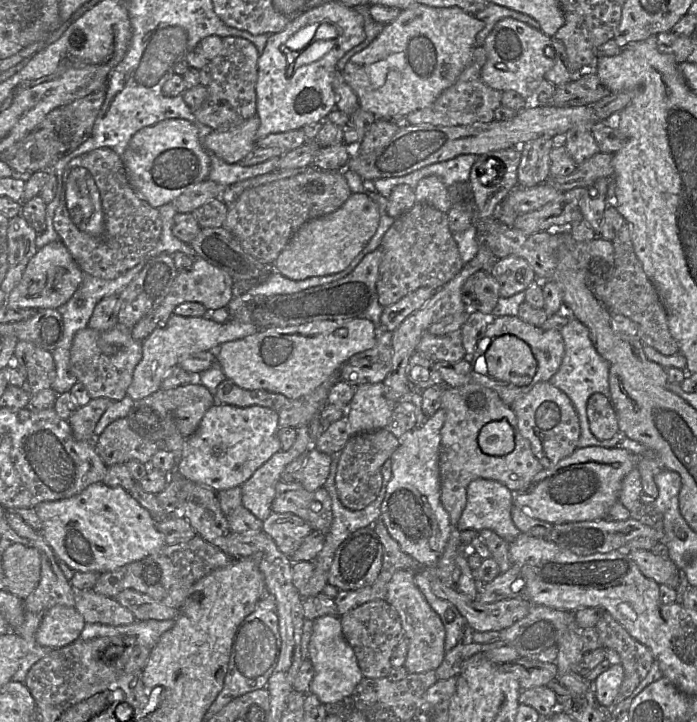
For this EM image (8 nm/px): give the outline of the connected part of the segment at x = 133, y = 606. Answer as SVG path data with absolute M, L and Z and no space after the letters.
M133 589L123 590L114 598L119 604L130 610L137 621L175 620L179 610Z

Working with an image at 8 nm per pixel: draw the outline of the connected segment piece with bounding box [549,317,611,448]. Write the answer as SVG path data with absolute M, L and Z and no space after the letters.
M572 317L560 329L560 333L565 344L564 356L558 371L552 376L549 382L566 394L578 415L580 437L577 442L577 448L600 446L600 440L590 430L587 402L593 394L602 394L610 400L609 363L597 352L591 341L588 328L578 319Z

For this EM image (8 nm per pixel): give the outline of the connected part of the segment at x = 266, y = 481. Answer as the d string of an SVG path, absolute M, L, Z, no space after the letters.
M307 426L295 429L297 436L292 447L275 453L241 486L242 505L262 522L272 513L276 485L285 467L312 446L311 430Z

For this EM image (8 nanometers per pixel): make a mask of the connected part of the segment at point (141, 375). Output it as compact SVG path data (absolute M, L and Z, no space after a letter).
M172 314L165 326L156 328L142 341L142 359L134 369L132 382L127 388L127 396L133 401L148 397L161 389L160 385L164 376L171 368L178 365L178 363L188 355L199 352L215 351L223 343L242 339L259 331L260 329L254 324L243 323L236 320L229 319L224 323L215 322L210 319L210 314L205 317L182 317Z

